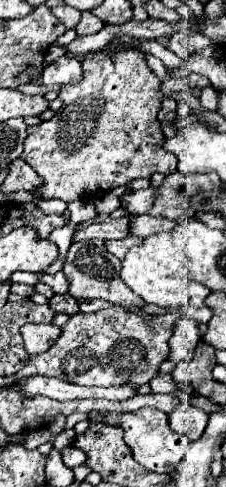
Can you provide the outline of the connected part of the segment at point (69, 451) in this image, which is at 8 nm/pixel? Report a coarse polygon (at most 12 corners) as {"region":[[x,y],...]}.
{"region":[[73,444],[63,448],[63,464],[75,468],[85,462],[85,454]]}

